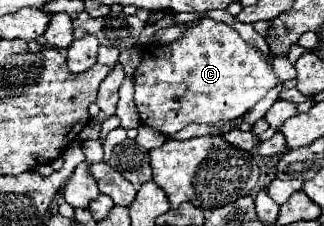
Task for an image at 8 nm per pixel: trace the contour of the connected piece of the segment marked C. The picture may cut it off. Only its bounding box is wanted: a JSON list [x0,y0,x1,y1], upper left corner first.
[135,18,295,136]

